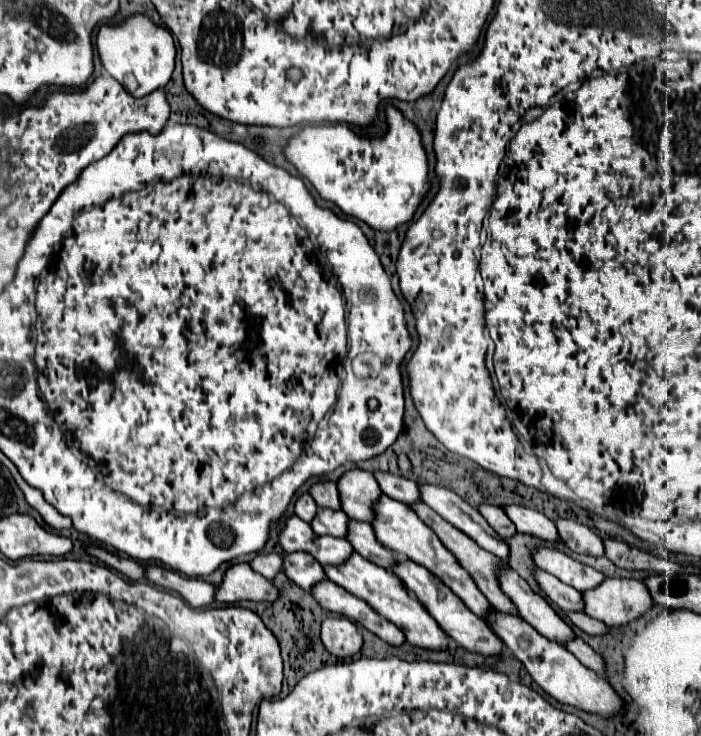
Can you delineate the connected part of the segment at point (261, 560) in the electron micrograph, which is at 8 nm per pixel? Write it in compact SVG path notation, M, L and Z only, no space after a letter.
M268 553L268 555L256 555L256 559L250 563L250 567L264 575L266 579L274 579L278 575L278 571L282 569L282 557L278 553Z

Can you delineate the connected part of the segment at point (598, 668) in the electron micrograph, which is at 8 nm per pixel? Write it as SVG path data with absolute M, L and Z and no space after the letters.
M574 639L574 641L566 643L566 649L572 651L572 653L582 661L582 665L586 665L586 667L594 669L596 673L604 675L604 671L606 671L606 663L604 663L602 655L598 655L598 653L596 653L590 645L586 645L582 639Z

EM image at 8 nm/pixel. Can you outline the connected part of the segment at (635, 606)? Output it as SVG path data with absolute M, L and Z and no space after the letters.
M606 579L602 585L582 595L586 613L610 627L638 619L654 605L644 581L636 579Z

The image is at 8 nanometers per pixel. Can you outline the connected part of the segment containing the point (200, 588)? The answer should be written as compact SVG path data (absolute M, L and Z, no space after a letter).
M146 567L146 579L152 581L154 585L160 585L164 589L180 593L192 607L206 607L214 603L214 593L216 587L206 583L204 579L194 579L194 577L184 577L174 571L162 569L162 567Z

